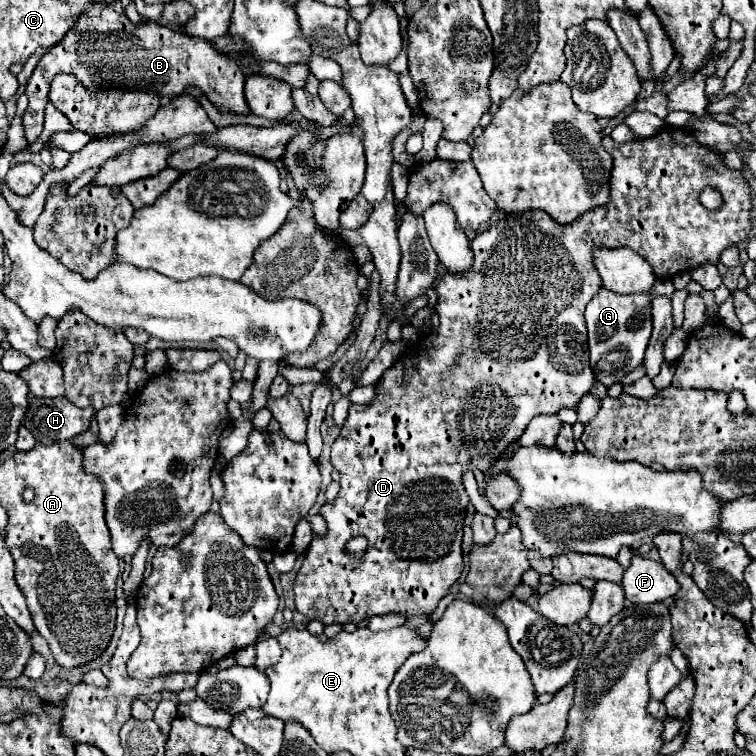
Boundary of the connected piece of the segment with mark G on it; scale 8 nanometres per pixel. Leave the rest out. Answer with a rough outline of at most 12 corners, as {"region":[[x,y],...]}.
{"region":[[602,287],[586,305],[590,365],[610,387],[642,363],[652,299]]}

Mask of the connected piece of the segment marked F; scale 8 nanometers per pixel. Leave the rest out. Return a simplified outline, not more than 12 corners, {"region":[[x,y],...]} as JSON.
{"region":[[634,555],[622,575],[632,603],[660,603],[680,585],[662,563]]}

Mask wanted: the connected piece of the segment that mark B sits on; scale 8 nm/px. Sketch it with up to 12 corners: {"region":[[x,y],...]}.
{"region":[[90,7],[26,85],[28,143],[56,73],[164,101],[196,85],[250,113],[246,77],[208,41]]}

